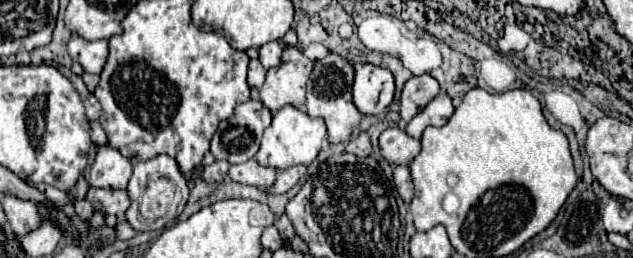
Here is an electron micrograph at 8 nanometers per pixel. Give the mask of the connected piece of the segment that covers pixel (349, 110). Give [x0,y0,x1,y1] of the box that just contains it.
[305,53,363,143]

